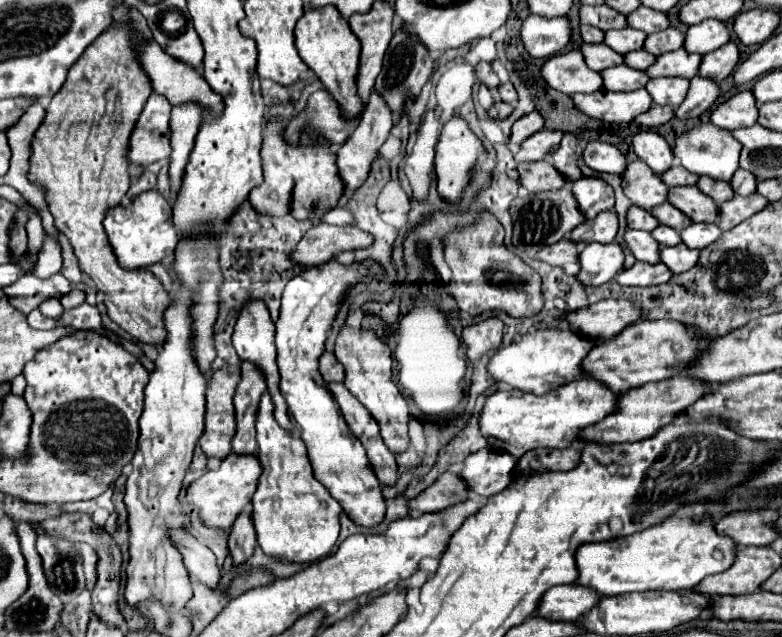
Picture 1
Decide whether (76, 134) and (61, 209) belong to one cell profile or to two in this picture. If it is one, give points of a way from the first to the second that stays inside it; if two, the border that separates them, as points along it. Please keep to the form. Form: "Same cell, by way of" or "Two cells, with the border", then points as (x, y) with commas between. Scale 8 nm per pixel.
Same cell, by way of (74, 171)

